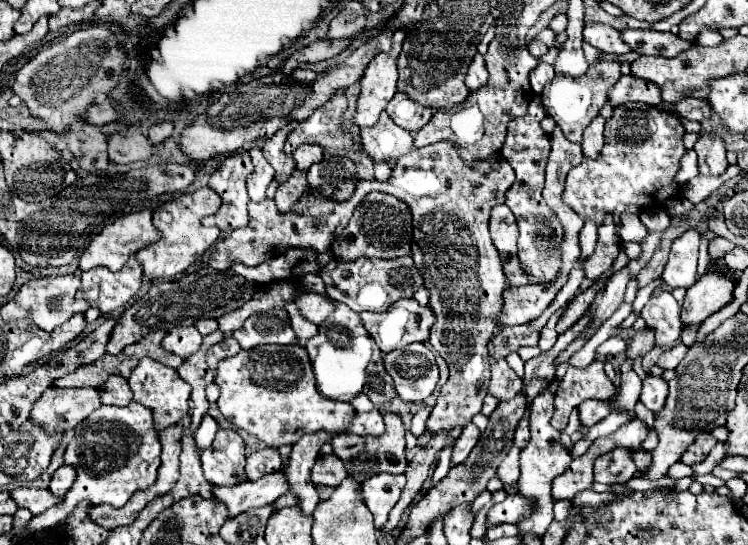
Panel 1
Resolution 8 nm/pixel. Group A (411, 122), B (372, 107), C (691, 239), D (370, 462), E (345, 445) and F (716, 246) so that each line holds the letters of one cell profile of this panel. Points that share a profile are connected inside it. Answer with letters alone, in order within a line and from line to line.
A
B
C
D E
F

